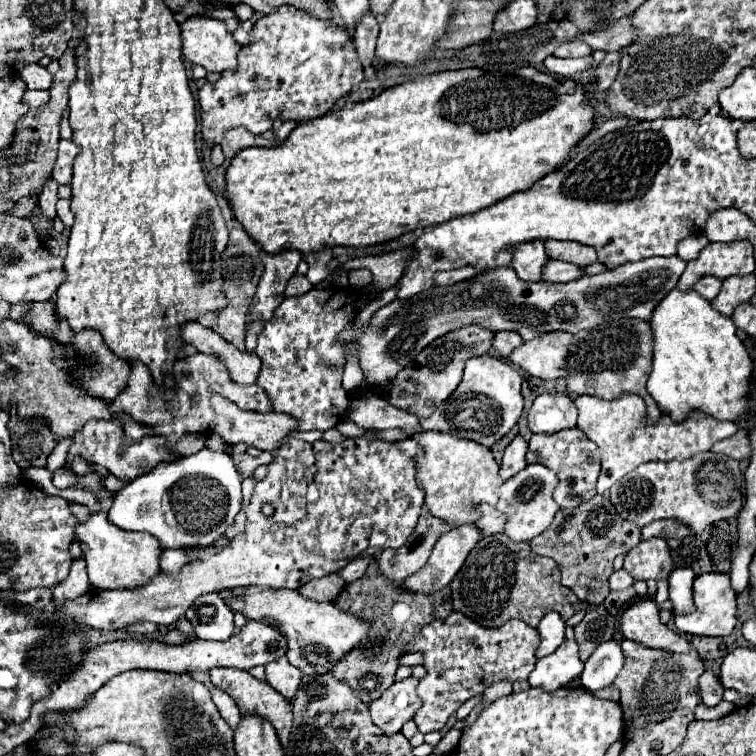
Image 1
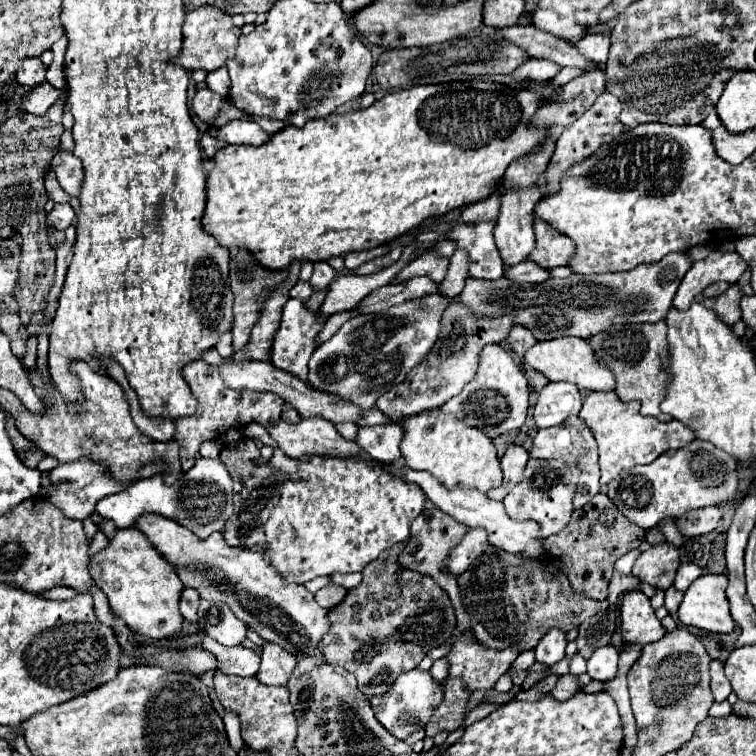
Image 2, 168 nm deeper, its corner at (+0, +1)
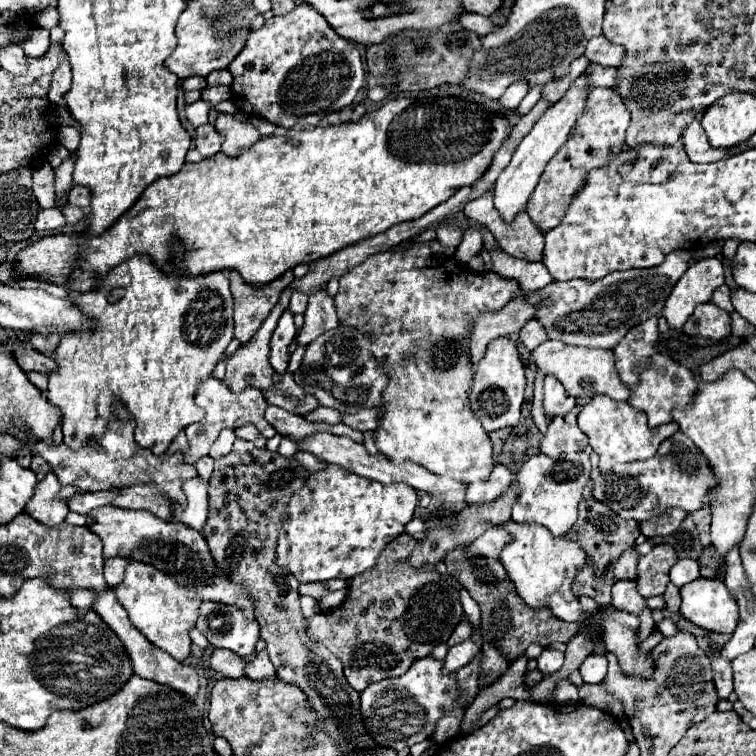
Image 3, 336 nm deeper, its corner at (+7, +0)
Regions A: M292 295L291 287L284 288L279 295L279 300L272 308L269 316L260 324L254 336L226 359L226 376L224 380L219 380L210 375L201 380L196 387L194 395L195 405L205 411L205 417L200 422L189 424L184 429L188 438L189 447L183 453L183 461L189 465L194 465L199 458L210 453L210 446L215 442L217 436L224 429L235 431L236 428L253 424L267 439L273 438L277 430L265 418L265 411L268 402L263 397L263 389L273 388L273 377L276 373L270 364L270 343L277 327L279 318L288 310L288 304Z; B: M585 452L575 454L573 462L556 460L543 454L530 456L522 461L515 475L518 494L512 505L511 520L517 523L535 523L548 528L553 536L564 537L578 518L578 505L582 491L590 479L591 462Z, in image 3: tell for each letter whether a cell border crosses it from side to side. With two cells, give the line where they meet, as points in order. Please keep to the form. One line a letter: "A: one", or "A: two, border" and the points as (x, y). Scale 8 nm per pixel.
A: two, border (223, 381), (235, 391), (239, 391), (248, 385), (262, 390)
B: one

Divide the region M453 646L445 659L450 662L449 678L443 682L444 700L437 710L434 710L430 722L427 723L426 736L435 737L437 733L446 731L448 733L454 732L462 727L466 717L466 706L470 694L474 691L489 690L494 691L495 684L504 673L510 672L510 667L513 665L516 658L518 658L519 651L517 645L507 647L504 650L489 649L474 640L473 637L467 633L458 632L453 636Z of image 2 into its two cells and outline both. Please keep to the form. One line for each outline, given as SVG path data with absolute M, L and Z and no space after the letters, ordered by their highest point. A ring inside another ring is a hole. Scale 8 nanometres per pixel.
M458 632L453 636L453 646L445 659L450 662L449 678L460 678L468 691L474 692L479 690L494 691L495 684L504 673L510 672L510 667L513 665L516 658L518 658L519 651L517 645L507 647L504 650L489 649L474 640L473 637L467 633Z
M446 678L443 682L444 700L437 710L434 710L430 722L427 723L426 736L435 737L437 733L454 732L462 727L466 717L466 706L470 699L468 691L460 678Z

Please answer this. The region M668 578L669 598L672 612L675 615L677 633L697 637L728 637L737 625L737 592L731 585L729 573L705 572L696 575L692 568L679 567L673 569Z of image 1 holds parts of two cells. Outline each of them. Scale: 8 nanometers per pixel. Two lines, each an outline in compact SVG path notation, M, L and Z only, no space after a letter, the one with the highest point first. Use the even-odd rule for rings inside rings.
M679 567L673 569L668 578L669 598L674 615L691 614L695 610L693 600L693 583L696 574L692 568Z
M705 572L696 575L693 583L694 612L691 614L675 615L675 628L677 633L697 637L728 637L733 633L737 625L737 592L734 592L731 585L729 573Z

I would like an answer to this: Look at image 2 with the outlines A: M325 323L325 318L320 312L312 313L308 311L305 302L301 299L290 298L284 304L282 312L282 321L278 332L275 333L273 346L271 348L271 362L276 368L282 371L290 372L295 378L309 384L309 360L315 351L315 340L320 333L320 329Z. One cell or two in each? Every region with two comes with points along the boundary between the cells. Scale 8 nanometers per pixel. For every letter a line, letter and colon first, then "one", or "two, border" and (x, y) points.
A: one

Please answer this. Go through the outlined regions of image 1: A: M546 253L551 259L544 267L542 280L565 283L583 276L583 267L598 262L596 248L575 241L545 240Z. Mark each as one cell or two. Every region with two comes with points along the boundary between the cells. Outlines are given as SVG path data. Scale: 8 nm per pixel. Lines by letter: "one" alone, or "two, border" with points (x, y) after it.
A: two, border (551, 259), (575, 263), (582, 267)

